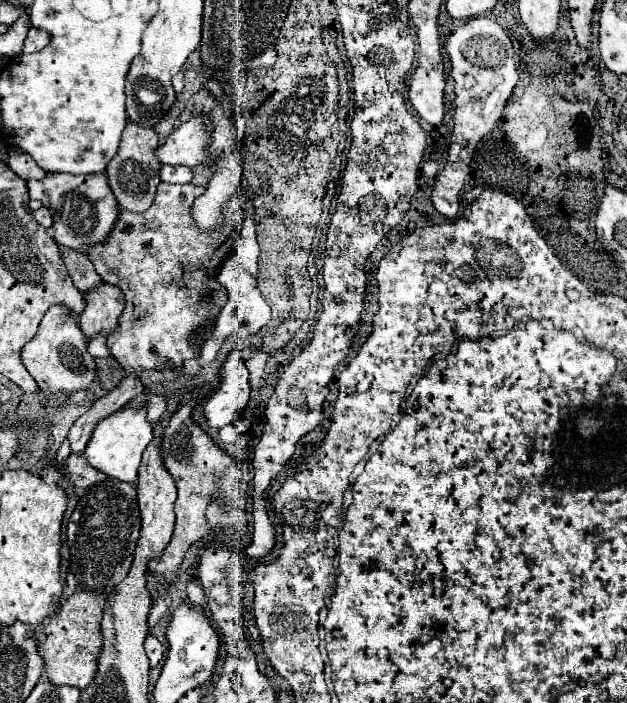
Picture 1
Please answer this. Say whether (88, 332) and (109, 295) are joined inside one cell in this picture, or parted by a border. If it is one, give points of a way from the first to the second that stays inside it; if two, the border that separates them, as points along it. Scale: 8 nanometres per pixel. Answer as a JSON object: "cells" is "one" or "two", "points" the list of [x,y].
{"cells":"one","points":[[98,304]]}

